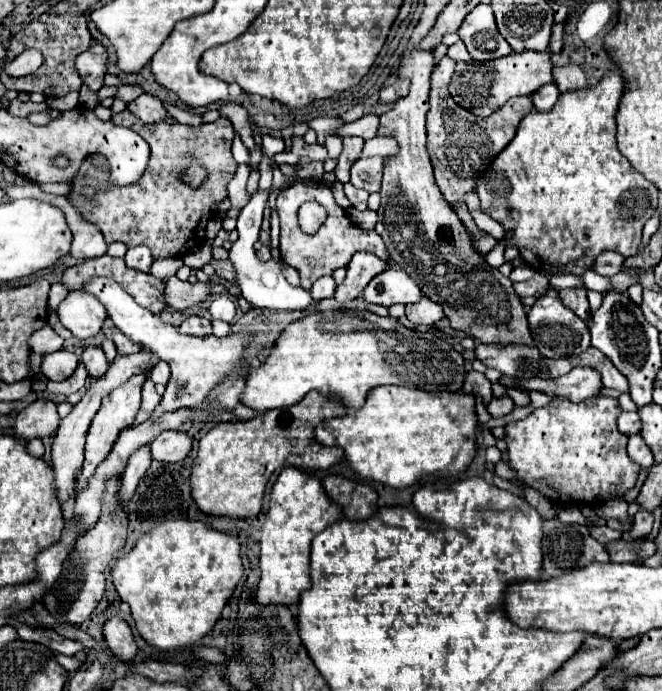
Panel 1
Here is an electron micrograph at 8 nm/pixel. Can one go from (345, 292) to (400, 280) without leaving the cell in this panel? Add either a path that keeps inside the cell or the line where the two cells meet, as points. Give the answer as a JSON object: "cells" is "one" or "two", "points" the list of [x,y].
{"cells":"two","points":[[361,295],[368,286],[368,283],[378,273],[382,273],[382,271],[391,266]]}

